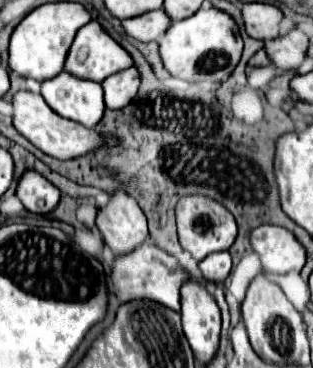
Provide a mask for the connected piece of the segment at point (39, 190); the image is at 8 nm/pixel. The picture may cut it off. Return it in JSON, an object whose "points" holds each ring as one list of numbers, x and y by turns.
{"points":[[25,170,19,178,17,196,23,202,23,206,29,212,35,214,49,214,61,198,61,192,57,186,53,186,47,178,43,178,35,170]]}

